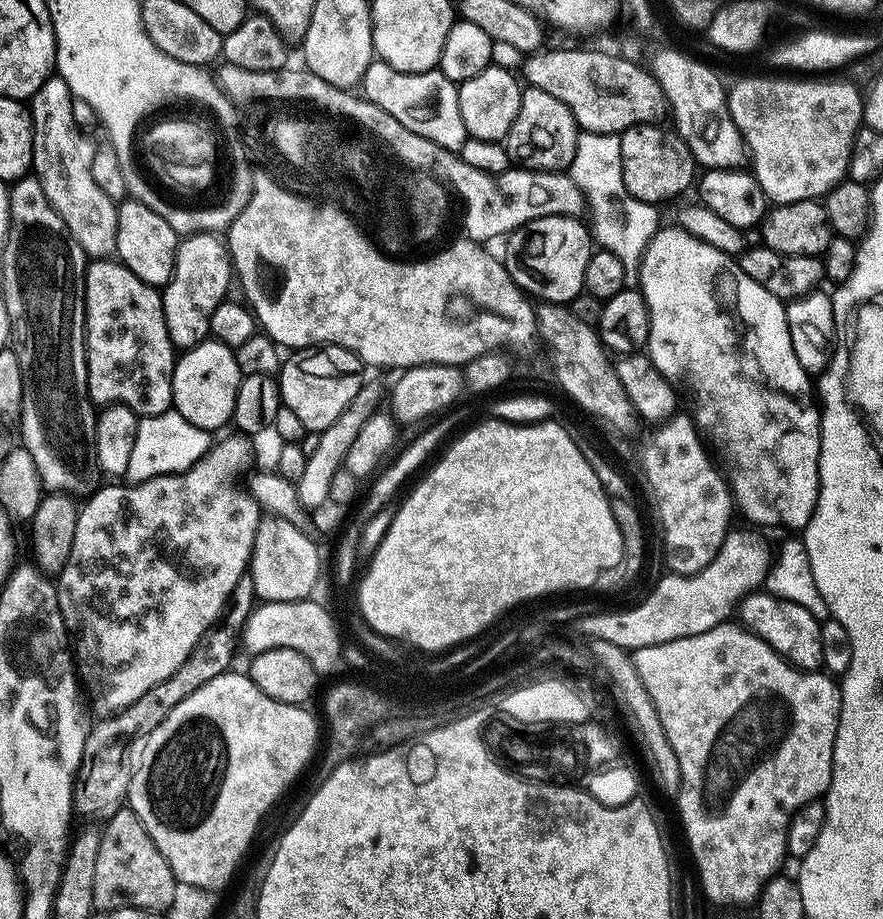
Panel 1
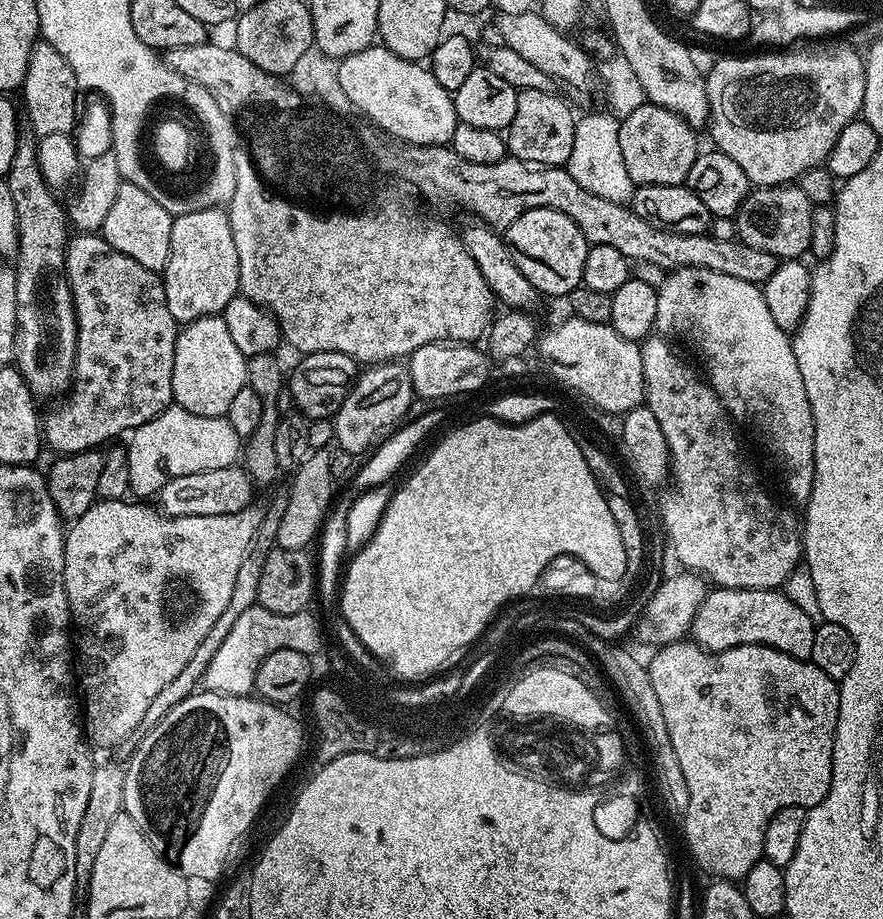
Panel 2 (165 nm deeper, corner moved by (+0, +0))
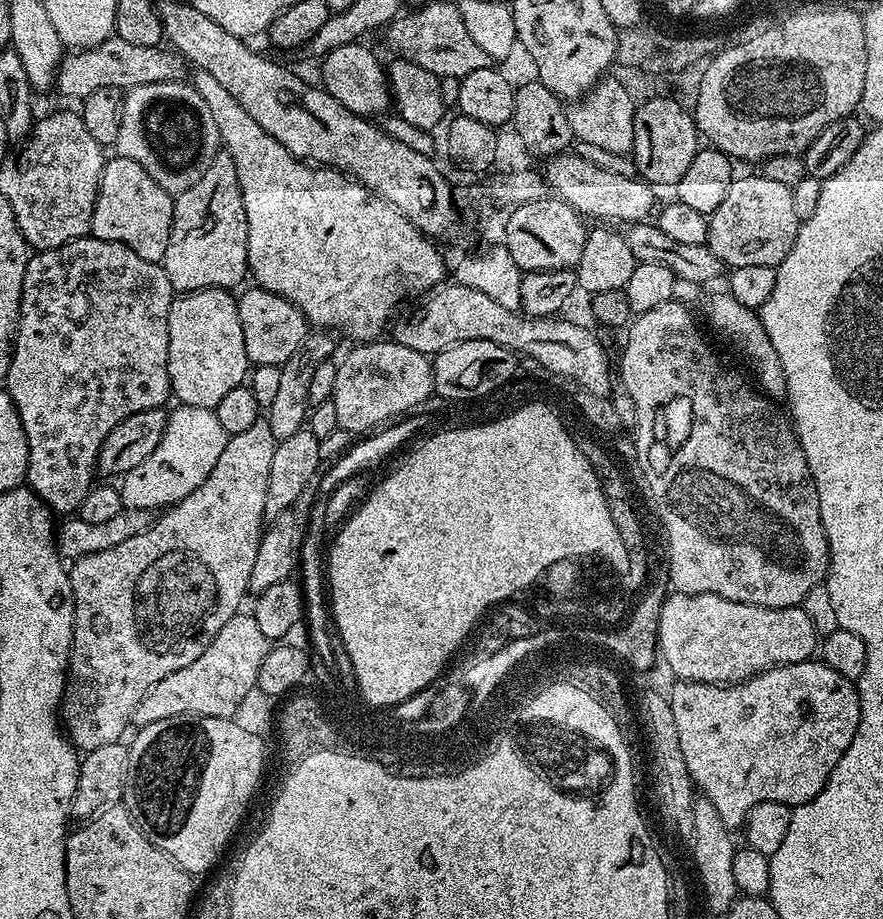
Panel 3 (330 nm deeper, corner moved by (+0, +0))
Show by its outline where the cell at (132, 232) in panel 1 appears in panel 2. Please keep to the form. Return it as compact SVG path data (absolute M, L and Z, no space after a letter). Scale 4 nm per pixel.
M121 183L114 203L110 206L110 214L106 214L106 222L102 229L104 241L114 250L126 254L126 258L134 258L146 270L163 273L170 254L170 230L173 216L146 194L146 190L138 190L138 186Z

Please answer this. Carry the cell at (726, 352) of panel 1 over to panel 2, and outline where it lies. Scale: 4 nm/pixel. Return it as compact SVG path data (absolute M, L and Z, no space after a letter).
M677 268L665 275L664 283L658 288L658 318L656 319L655 331L676 342L684 340L685 346L690 351L700 355L700 360L704 363L705 369L703 368L703 371L706 373L706 379L718 394L724 407L727 408L728 415L732 417L733 421L740 423L741 420L742 423L749 424L764 439L764 444L772 451L773 458L788 471L784 476L784 484L788 487L789 494L800 502L807 502L814 486L814 414L810 406L810 398L806 398L806 386L802 386L802 374L798 371L798 358L794 358L789 333L784 332L783 328L775 322L773 315L770 314L763 291L755 284L742 282L742 278L730 278L730 274L718 274L705 268Z

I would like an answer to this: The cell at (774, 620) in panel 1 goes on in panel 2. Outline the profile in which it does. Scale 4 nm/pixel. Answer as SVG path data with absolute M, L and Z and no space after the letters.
M713 587L696 612L691 639L708 652L730 650L734 646L765 644L799 660L809 659L817 625L780 590L742 590Z

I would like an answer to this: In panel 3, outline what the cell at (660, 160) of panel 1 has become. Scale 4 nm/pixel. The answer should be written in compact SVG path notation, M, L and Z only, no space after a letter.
M652 96L648 101L637 103L634 114L634 146L630 160L634 172L645 184L676 185L686 174L690 162L694 162L696 153L702 147L702 137L696 131L693 113L688 112L676 100L668 96Z

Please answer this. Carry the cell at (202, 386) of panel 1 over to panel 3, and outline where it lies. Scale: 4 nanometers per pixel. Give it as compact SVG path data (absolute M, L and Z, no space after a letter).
M207 288L177 295L170 306L170 350L168 369L172 383L172 396L180 404L216 409L225 394L245 383L250 372L246 342L242 342L242 322L238 318L237 297L226 288Z

